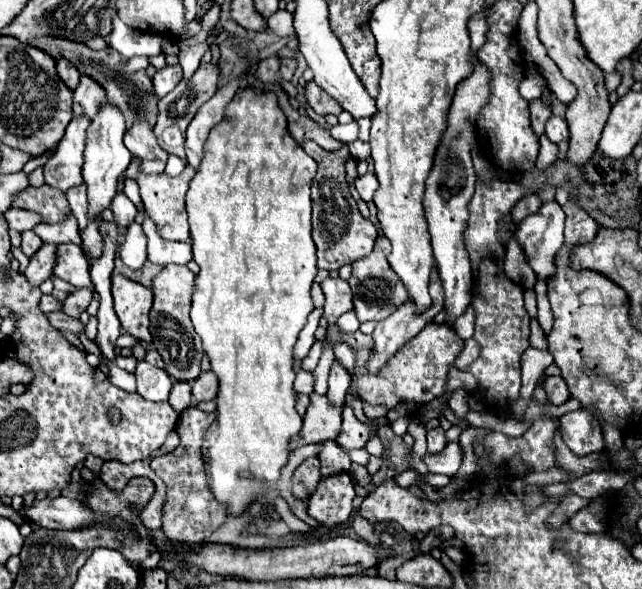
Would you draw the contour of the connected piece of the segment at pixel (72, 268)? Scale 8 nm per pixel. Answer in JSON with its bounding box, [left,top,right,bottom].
[53,244,95,292]

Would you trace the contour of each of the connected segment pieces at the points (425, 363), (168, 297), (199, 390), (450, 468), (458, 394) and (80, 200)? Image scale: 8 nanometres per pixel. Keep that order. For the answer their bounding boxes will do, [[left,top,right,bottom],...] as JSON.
[[301,322,463,414],[151,266,201,382],[193,372,219,404],[425,442,463,478],[449,389,469,430],[67,184,87,228]]

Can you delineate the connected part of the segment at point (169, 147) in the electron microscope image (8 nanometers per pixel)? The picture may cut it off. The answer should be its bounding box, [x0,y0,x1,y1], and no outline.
[153,62,219,160]

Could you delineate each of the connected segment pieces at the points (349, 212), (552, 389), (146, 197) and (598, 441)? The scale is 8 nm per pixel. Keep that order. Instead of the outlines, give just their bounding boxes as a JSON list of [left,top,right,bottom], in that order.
[[301,142,377,270],[543,376,569,404],[127,160,197,242],[559,410,605,456]]

